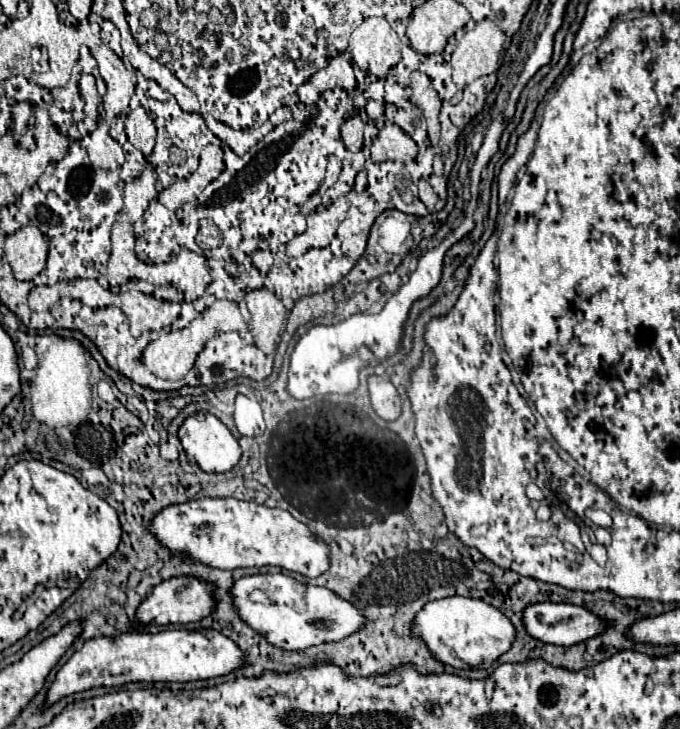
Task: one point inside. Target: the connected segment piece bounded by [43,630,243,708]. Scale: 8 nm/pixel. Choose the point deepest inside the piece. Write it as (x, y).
(174, 655)

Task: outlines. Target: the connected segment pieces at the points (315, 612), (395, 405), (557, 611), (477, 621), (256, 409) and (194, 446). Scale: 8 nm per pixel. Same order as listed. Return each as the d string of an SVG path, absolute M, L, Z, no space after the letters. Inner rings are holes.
M255 574L239 578L233 584L233 596L241 620L265 636L267 642L283 650L301 652L325 642L339 642L367 624L365 614L337 592L301 584L285 574Z
M371 376L369 378L369 396L371 396L371 406L379 418L397 420L401 416L401 398L389 378Z
M553 602L533 604L523 612L523 622L525 622L527 632L535 640L557 644L557 646L573 646L579 642L587 642L587 640L603 634L603 630L607 630L607 622L603 622L603 618L599 618L597 614L591 614L591 610L587 610L583 606L575 606L575 604L553 604Z
M449 596L423 606L423 610L413 620L413 634L425 640L427 648L439 662L453 668L479 668L483 662L497 662L497 658L511 648L515 640L515 626L501 610L483 600ZM451 650L455 658L451 656Z
M237 396L235 400L235 426L243 436L259 436L261 430L261 406L247 396Z
M193 414L179 428L179 440L203 472L229 472L241 460L241 446L211 414Z

